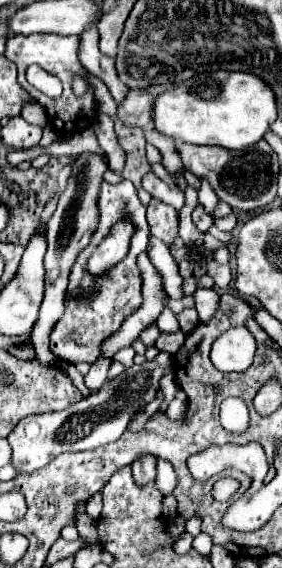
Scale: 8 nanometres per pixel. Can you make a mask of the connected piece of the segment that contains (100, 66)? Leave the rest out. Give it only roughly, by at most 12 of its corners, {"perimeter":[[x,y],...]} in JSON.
{"perimeter":[[97,25],[81,33],[81,65],[105,81],[121,103],[127,87],[119,81],[115,59],[101,55]]}

